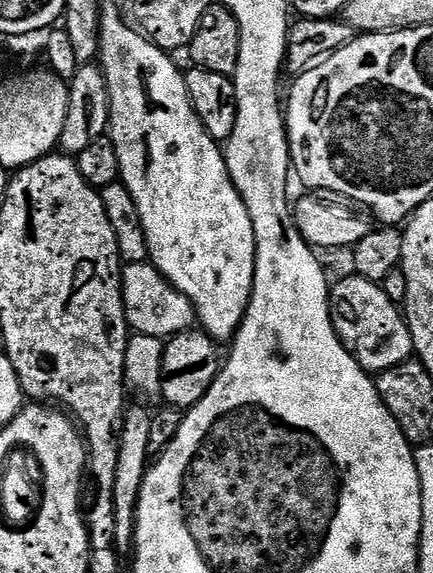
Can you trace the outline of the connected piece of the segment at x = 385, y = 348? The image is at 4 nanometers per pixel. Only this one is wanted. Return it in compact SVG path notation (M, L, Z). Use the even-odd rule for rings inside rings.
M348 274L329 290L329 317L343 346L370 374L386 372L414 355L411 330L402 309L387 298L381 284L356 274Z

